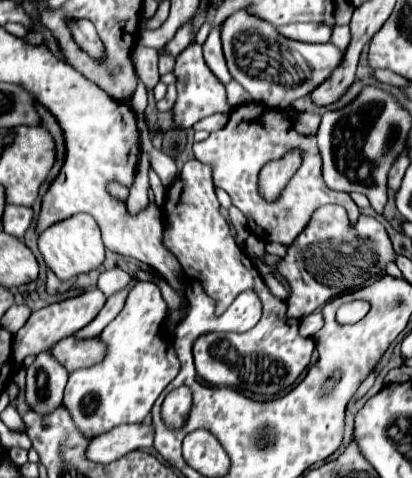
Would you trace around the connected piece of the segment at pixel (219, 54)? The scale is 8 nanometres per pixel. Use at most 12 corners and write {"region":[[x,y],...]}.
{"region":[[219,29],[203,43],[207,67],[221,83],[231,79],[225,65]]}

